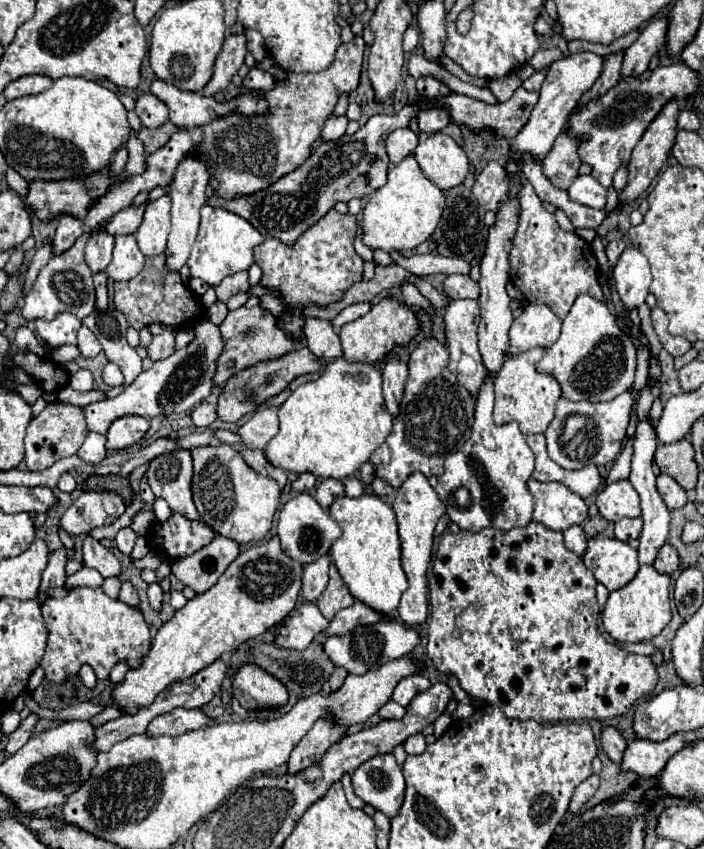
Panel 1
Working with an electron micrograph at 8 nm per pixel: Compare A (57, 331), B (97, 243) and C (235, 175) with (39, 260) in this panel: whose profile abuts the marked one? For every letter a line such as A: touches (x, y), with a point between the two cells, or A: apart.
A: apart
B: apart
C: touches (51, 247)

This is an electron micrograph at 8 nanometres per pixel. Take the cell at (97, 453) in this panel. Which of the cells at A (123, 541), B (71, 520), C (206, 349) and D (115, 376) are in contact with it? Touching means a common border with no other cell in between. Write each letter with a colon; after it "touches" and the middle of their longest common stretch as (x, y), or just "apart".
A: apart
B: apart
C: touches (96, 432)
D: apart

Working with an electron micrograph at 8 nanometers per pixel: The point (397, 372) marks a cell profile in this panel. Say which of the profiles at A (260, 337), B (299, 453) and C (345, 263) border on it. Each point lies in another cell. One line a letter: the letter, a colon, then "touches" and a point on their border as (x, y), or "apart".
A: apart
B: touches (383, 395)
C: apart

